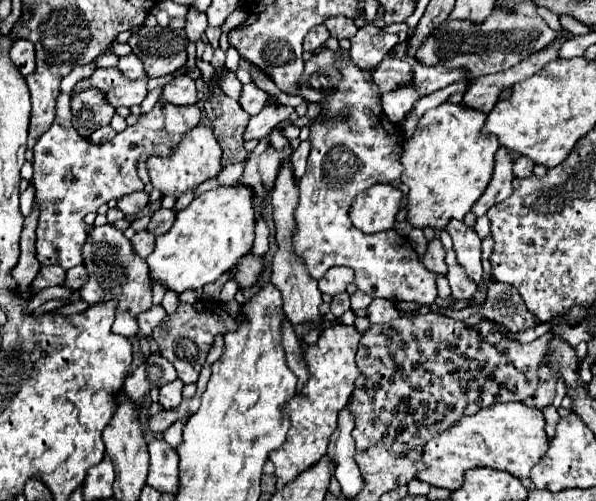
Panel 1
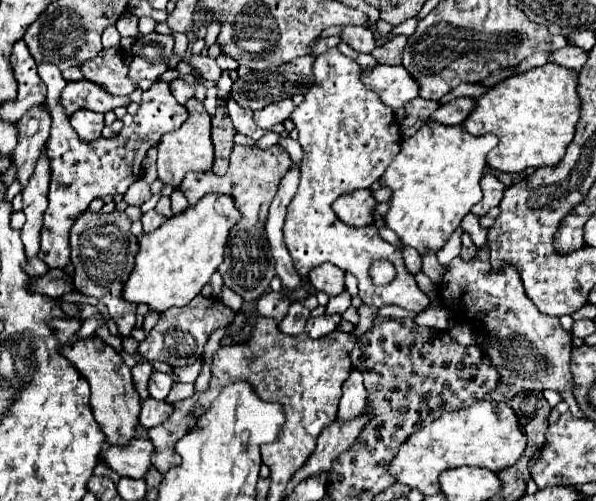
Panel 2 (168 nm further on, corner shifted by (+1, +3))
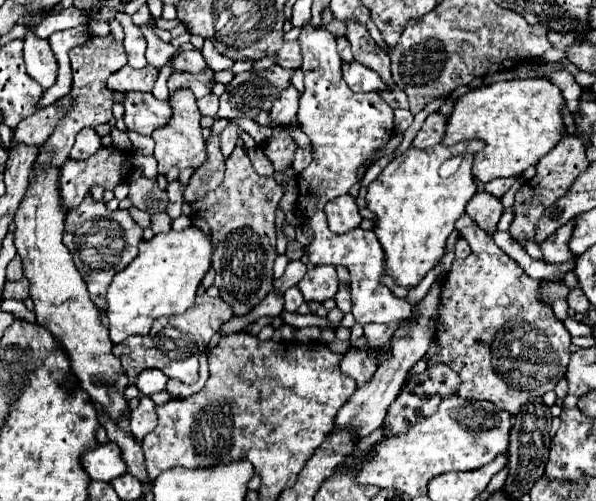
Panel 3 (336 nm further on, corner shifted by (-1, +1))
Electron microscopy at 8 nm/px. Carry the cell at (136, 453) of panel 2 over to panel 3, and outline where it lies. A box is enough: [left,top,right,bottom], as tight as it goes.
[80,442,126,482]

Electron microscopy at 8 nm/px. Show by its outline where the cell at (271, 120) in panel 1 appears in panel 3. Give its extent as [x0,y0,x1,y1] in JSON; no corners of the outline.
[270,86,298,124]

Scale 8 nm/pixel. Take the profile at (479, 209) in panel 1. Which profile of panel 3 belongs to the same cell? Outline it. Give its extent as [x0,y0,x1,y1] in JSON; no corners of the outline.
[466,192,502,234]

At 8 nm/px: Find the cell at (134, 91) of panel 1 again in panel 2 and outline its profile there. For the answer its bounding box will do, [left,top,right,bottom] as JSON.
[64,80,128,114]

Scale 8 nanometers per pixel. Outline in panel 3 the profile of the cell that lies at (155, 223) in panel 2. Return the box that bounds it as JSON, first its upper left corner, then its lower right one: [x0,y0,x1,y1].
[152,214,172,234]

